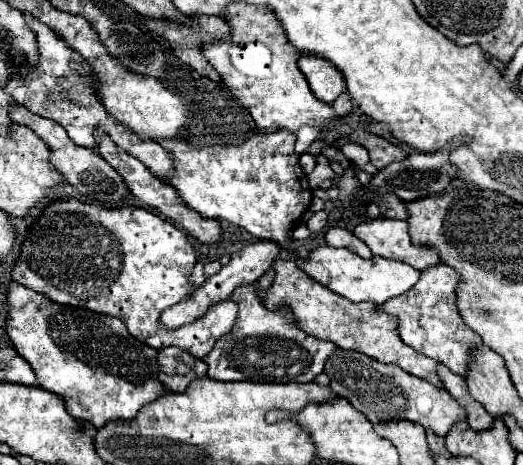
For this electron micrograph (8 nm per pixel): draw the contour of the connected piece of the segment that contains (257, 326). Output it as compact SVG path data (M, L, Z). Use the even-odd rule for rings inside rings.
M273 267L267 269L267 273L263 273L259 281L251 285L239 285L239 289L235 289L231 299L239 305L237 321L233 325L233 331L221 337L215 343L213 351L205 357L205 363L209 365L207 377L215 381L289 383L299 379L299 383L309 383L323 371L325 361L331 357L331 353L335 353L337 345L311 337L303 329L299 329L289 307L283 307L279 311L267 309L257 293L269 289L271 281L273 281ZM289 351L297 351L297 353L289 353Z

